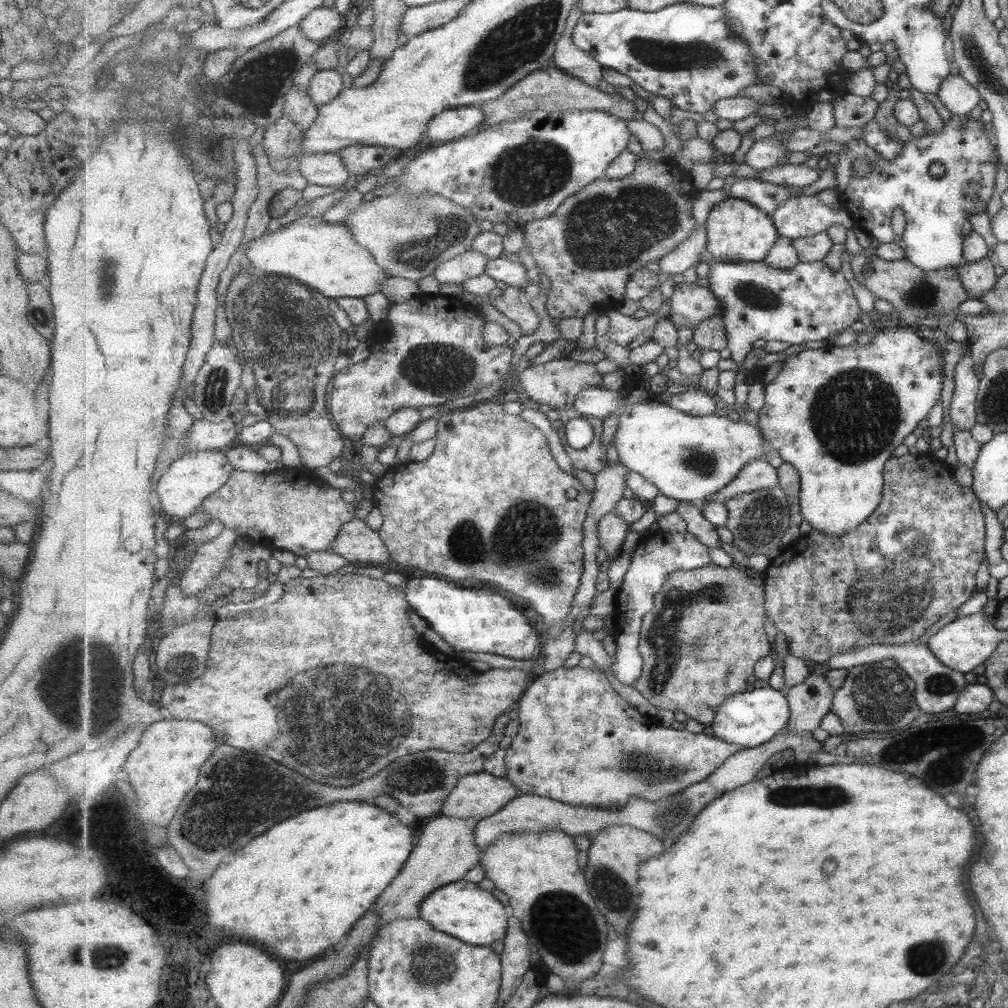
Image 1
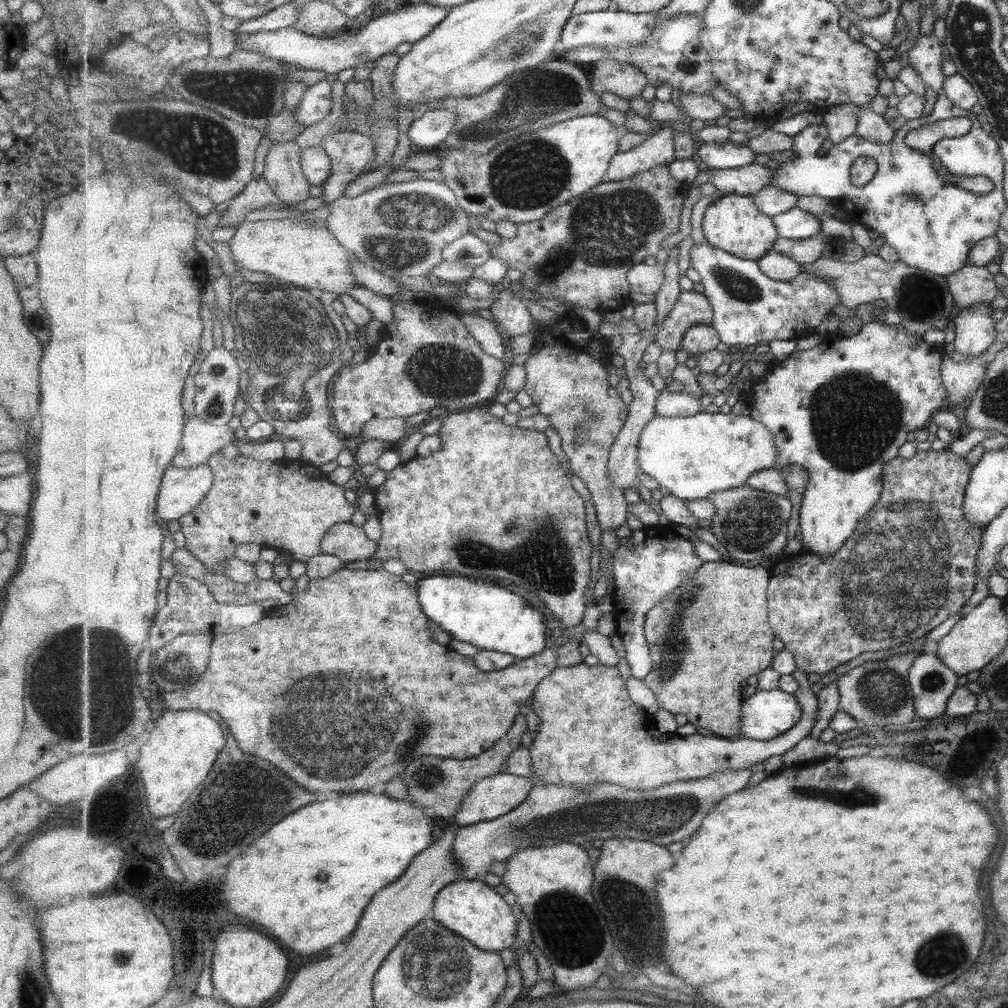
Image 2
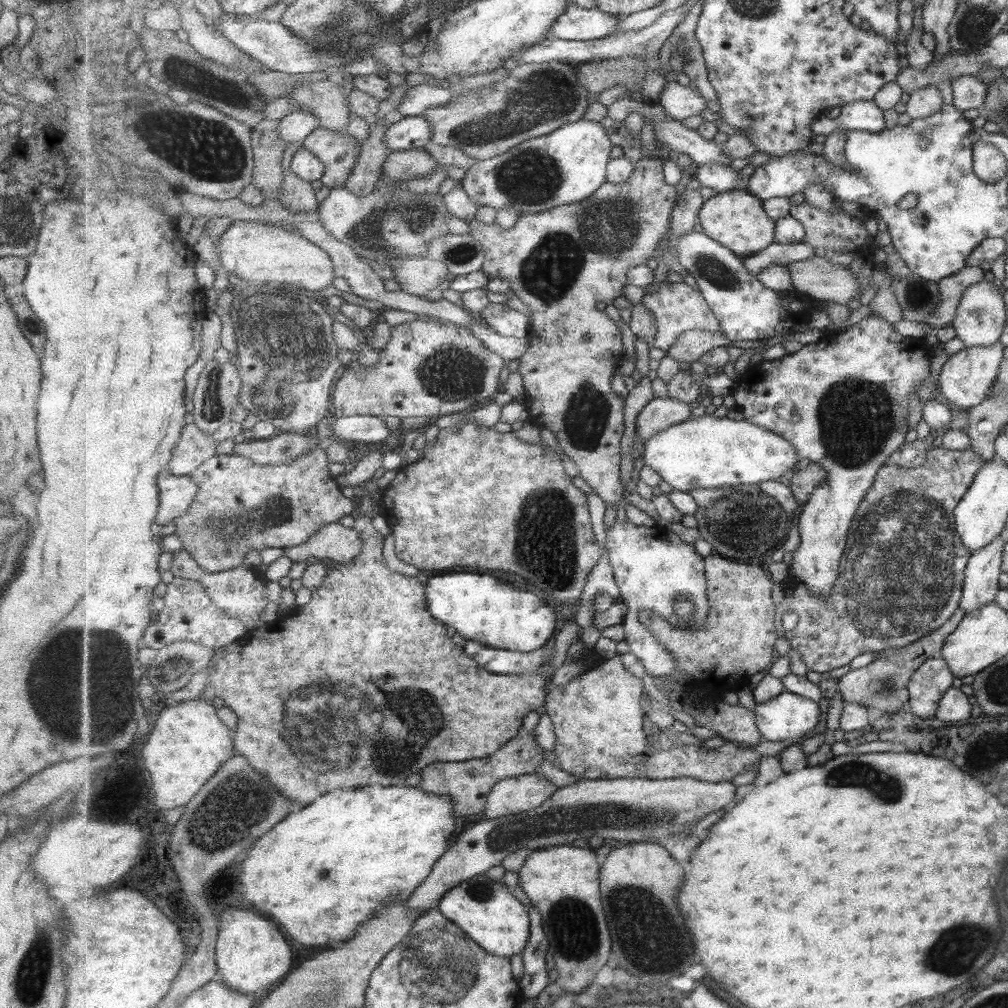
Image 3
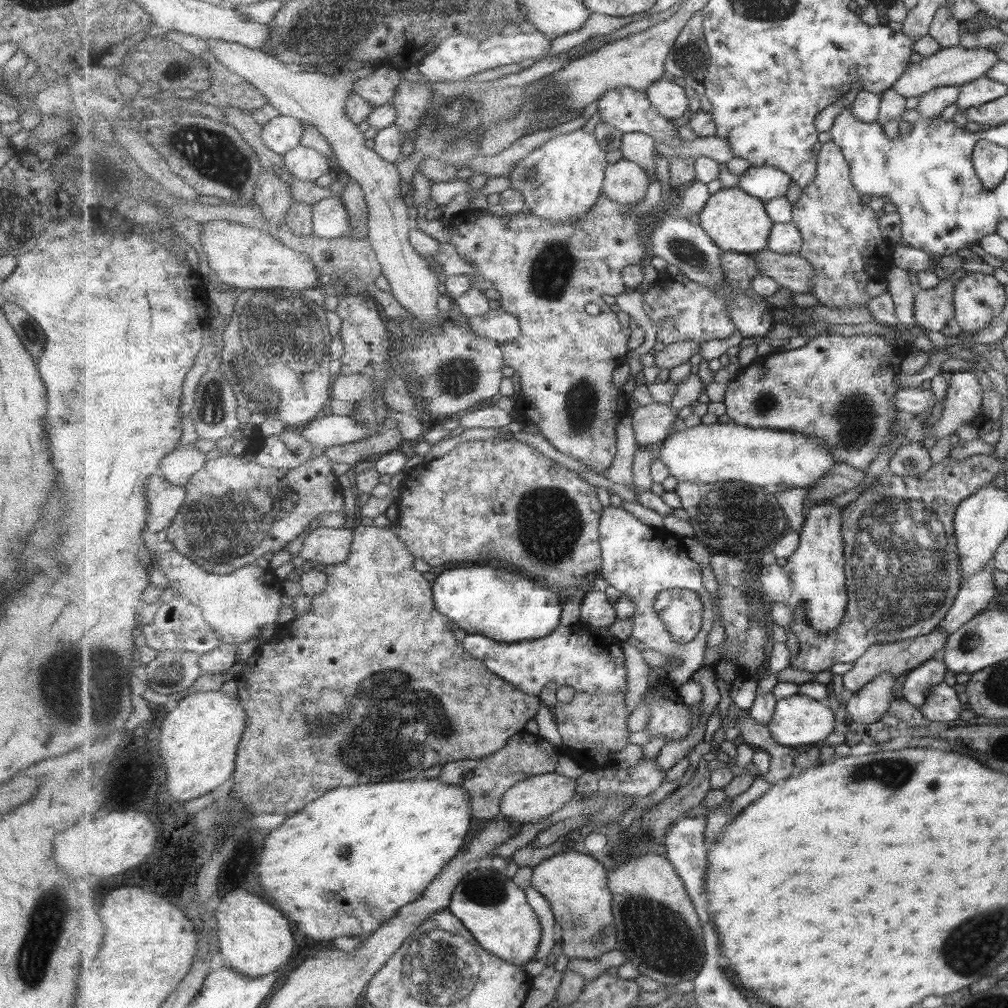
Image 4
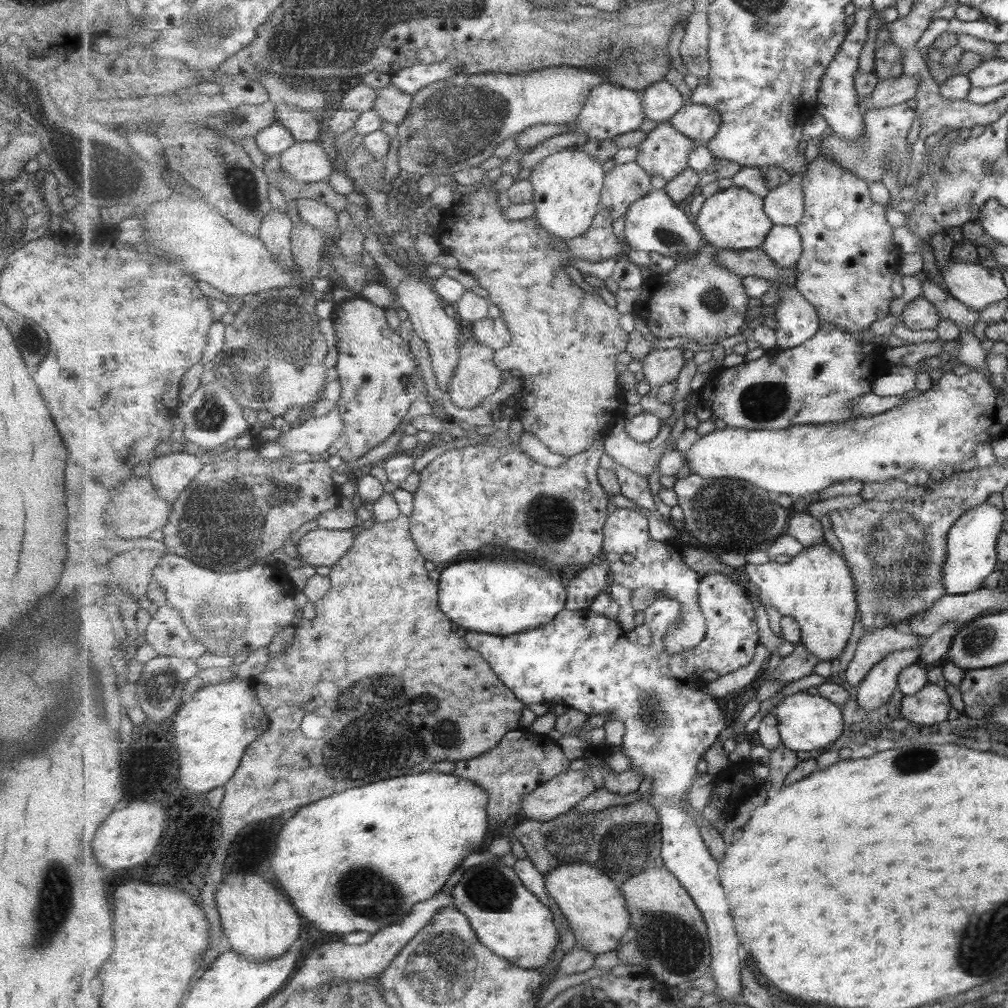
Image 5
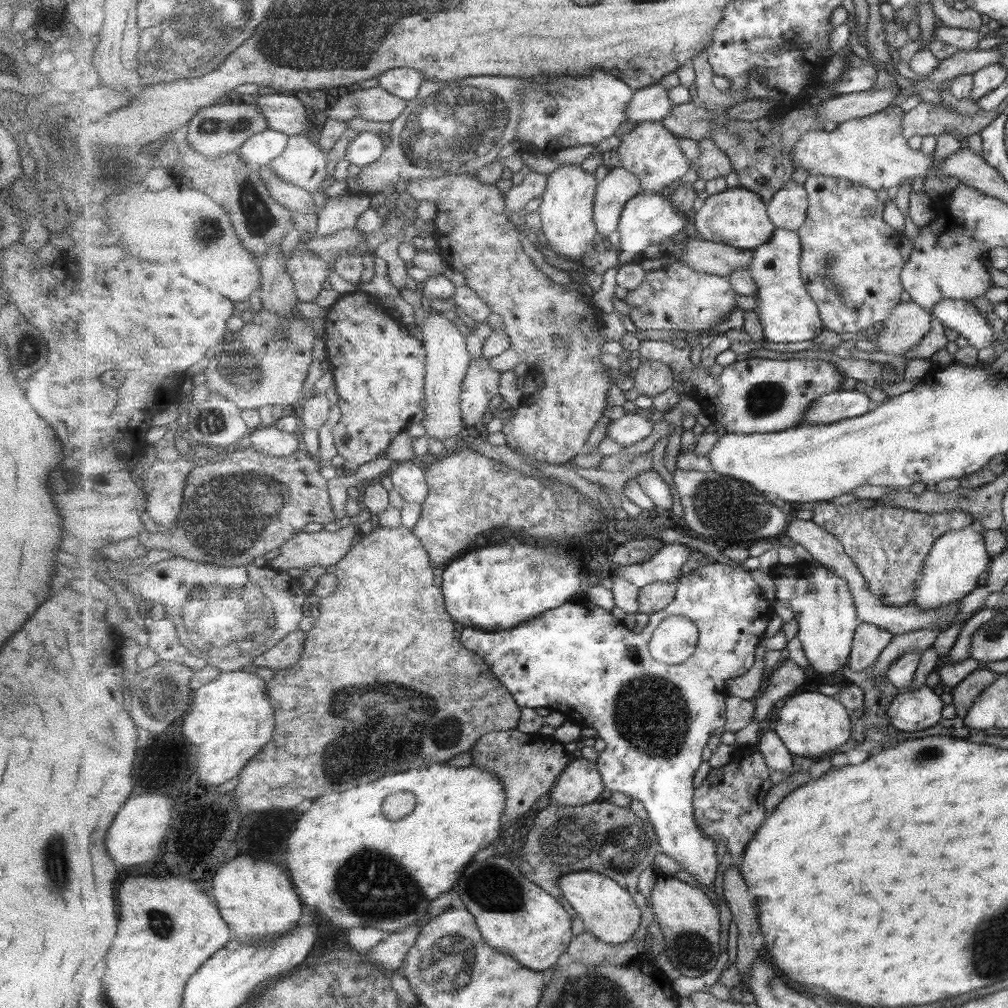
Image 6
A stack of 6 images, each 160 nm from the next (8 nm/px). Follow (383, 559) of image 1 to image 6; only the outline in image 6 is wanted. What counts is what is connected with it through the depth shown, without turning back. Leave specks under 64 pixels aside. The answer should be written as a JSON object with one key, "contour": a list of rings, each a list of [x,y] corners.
{"contour":[[[355,524],[340,528],[335,533],[323,530],[313,534],[298,533],[280,549],[280,554],[269,564],[277,571],[291,568],[306,571],[313,566],[337,566],[359,538],[360,533]]]}

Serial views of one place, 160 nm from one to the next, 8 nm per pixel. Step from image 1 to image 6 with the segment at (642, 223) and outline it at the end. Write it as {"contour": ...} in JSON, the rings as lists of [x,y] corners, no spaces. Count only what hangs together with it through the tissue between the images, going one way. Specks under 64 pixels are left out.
{"contour":[[[477,172],[412,180],[407,184],[406,192],[416,201],[436,204],[438,211],[432,222],[432,232],[440,254],[449,266],[465,276],[466,284],[474,289],[492,312],[501,316],[500,326],[512,338],[509,351],[490,360],[492,367],[505,372],[513,370],[519,363],[525,363],[529,364],[531,372],[537,372],[544,378],[545,400],[533,400],[529,405],[508,408],[510,419],[501,428],[505,434],[505,444],[520,455],[528,454],[539,463],[568,464],[572,458],[587,450],[589,437],[607,408],[607,393],[615,385],[608,375],[609,368],[599,361],[603,343],[609,342],[603,337],[600,312],[593,304],[585,303],[582,295],[567,291],[565,285],[553,282],[533,264],[523,250],[519,230],[511,218],[505,216],[505,193],[493,184],[482,183]]]}

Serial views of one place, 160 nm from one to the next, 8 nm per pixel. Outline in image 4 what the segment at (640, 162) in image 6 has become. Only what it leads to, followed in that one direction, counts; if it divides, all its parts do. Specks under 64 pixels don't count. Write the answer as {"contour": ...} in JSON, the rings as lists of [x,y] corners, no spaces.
{"contour":[[[717,136],[685,140],[678,147],[657,143],[656,152],[661,154],[666,160],[675,160],[676,158],[687,160],[688,158],[698,159],[707,157],[716,160],[718,163],[728,163],[735,157],[734,149],[729,144],[729,140],[721,139]]]}

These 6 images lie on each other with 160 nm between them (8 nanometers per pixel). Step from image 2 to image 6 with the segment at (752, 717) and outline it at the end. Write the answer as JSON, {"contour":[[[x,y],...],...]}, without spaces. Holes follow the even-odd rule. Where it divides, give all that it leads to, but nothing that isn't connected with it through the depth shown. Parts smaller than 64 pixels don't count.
{"contour":[[[812,667],[804,670],[804,679],[801,693],[794,693],[785,700],[777,713],[774,731],[781,737],[785,746],[797,756],[812,758],[813,760],[823,759],[837,752],[838,748],[847,744],[852,739],[852,718],[848,708],[841,704],[836,697],[826,696],[818,692],[821,685],[836,685],[846,687],[852,685],[845,680],[839,672],[831,676],[817,673]],[[837,674],[841,678],[837,678]]]}

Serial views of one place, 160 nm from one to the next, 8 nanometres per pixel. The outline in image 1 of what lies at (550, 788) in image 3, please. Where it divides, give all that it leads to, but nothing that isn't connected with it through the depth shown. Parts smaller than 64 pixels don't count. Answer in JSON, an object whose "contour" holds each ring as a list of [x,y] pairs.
{"contour":[[[487,771],[464,776],[448,796],[442,815],[455,818],[489,818],[521,792],[506,777]]]}

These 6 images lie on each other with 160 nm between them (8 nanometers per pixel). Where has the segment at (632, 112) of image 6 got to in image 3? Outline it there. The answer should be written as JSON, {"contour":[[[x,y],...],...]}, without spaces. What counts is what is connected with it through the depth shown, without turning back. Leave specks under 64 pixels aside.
{"contour":[[[676,81],[668,82],[658,100],[666,115],[677,121],[685,120],[690,116],[699,116],[702,110],[707,109],[707,100],[699,90],[689,86],[681,86]]]}

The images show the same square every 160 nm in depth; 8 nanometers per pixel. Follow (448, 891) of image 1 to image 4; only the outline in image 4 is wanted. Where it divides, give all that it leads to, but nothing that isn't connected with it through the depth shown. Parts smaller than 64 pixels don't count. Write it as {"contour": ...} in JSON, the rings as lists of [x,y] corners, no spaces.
{"contour":[[[493,865],[467,874],[456,886],[447,910],[455,913],[484,949],[519,967],[534,960],[540,950],[544,926],[526,891]]]}

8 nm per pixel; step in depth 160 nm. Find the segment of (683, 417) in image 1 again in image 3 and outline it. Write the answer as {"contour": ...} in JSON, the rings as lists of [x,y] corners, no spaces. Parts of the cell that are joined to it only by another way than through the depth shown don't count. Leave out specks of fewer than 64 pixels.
{"contour":[[[713,415],[691,417],[649,438],[644,462],[657,470],[674,490],[683,492],[694,488],[778,481],[787,472],[795,473],[805,463],[797,447],[772,430],[751,424],[745,418],[739,421]]]}

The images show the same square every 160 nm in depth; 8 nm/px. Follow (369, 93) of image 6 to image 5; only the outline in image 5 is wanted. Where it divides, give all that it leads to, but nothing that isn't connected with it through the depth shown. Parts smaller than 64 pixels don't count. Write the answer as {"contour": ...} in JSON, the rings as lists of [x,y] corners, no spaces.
{"contour":[[[390,83],[379,89],[379,96],[375,100],[374,110],[383,118],[384,122],[398,127],[413,108],[413,100],[415,100],[414,97],[401,93],[397,86]]]}

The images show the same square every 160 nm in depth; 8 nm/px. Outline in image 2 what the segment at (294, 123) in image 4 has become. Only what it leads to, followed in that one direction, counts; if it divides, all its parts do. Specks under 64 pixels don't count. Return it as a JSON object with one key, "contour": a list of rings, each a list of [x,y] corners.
{"contour":[[[327,80],[307,89],[299,111],[296,112],[297,121],[308,127],[327,118],[331,114],[331,108],[333,108],[331,96],[333,96],[331,84]]]}

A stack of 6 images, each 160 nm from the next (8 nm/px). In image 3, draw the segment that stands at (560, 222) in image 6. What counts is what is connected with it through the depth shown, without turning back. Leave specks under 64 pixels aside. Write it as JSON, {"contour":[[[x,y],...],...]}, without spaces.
{"contour":[[[581,120],[574,124],[565,125],[563,128],[553,132],[552,134],[523,142],[521,145],[509,150],[509,152],[496,156],[495,158],[491,158],[489,160],[476,160],[474,166],[470,166],[468,170],[465,170],[466,175],[463,178],[462,185],[473,202],[477,202],[477,204],[481,207],[487,206],[495,209],[497,212],[499,210],[503,210],[503,208],[517,208],[521,214],[537,214],[552,210],[553,208],[562,205],[581,203],[581,201],[585,201],[589,199],[589,197],[594,196],[595,193],[597,193],[597,191],[599,191],[599,189],[601,189],[608,181],[608,164],[611,160],[611,150],[613,150],[613,144],[611,144],[611,138],[607,136],[605,128],[600,126],[599,123]]]}

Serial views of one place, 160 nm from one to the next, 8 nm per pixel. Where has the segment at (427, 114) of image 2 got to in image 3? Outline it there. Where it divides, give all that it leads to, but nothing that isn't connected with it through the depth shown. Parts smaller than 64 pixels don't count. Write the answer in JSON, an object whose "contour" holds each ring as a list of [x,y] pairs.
{"contour":[[[424,116],[403,117],[387,130],[385,143],[391,153],[411,149],[424,150],[424,147],[431,142],[432,136],[431,125]]]}

